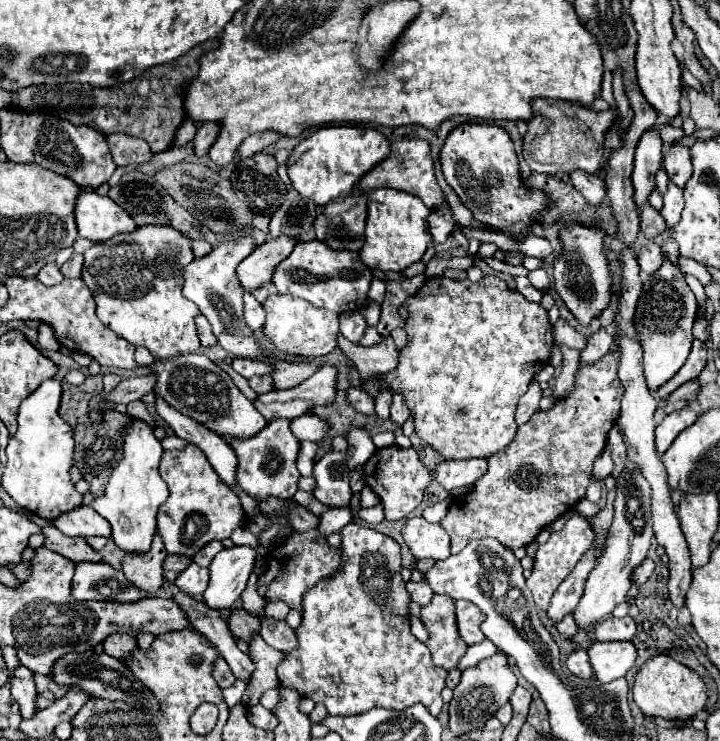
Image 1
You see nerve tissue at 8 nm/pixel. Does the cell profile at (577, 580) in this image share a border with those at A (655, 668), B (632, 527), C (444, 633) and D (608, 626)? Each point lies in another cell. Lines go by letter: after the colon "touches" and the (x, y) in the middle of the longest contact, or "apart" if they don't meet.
A: apart
B: touches (588, 576)
C: apart
D: apart

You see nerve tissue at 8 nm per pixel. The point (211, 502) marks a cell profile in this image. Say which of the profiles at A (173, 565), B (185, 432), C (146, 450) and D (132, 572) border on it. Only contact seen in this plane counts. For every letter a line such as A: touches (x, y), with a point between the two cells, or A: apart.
A: touches (180, 555)
B: touches (210, 465)
C: touches (167, 490)
D: touches (162, 542)

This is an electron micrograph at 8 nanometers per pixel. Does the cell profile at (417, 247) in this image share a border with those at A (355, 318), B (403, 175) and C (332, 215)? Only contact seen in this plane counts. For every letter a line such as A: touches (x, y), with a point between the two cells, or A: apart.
A: apart
B: touches (403, 191)
C: touches (365, 222)

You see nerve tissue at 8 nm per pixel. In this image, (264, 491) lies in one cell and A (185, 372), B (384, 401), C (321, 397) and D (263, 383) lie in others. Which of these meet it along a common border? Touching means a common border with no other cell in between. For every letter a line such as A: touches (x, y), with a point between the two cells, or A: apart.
A: touches (250, 436)
B: apart
C: touches (279, 418)
D: apart

